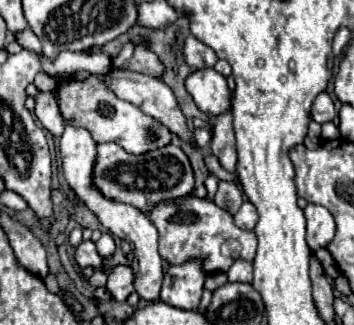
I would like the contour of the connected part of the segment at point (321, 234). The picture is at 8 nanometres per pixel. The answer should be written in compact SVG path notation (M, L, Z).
M308 204L304 208L304 216L306 216L306 242L312 250L324 248L328 246L328 242L332 242L334 232L336 232L336 224L332 214L318 204Z

